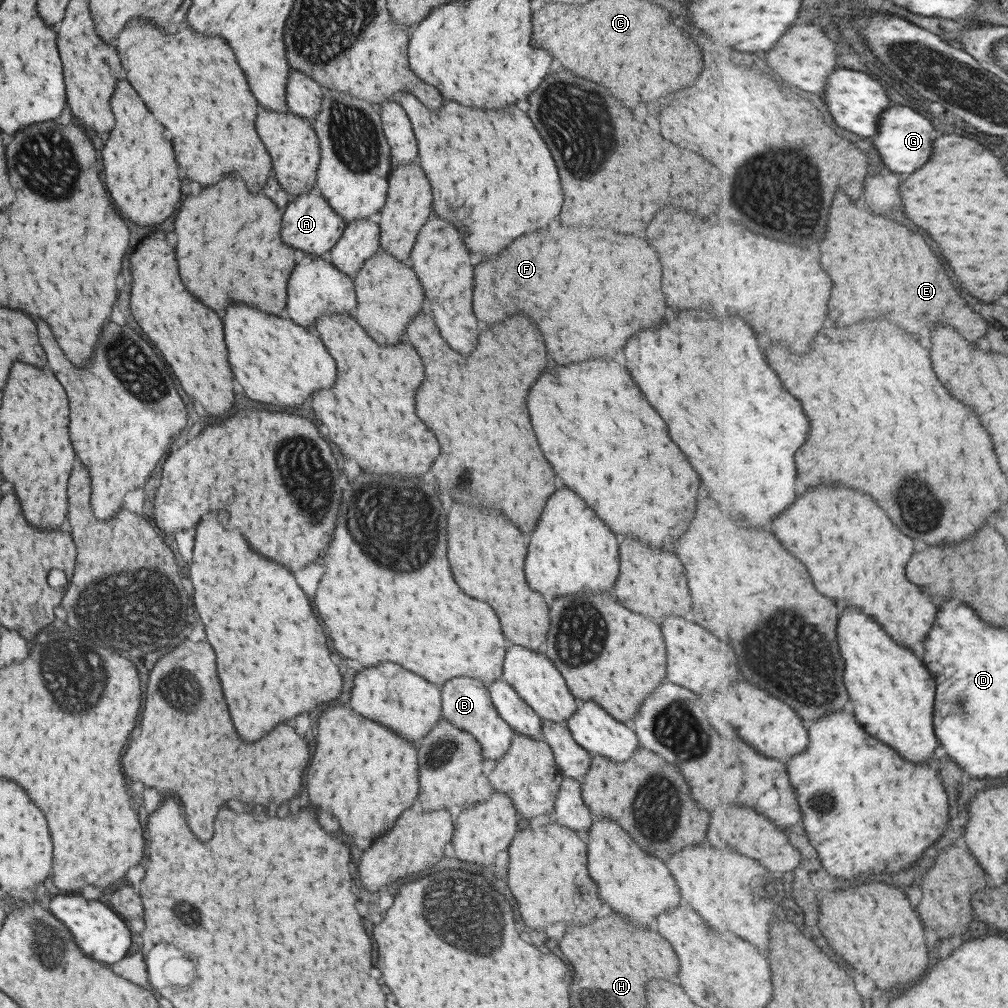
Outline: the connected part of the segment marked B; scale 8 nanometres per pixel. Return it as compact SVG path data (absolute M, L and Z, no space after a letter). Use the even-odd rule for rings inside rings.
M457 676L444 684L441 689L441 714L454 727L471 734L477 744L481 746L481 753L485 760L500 760L507 750L515 732L506 724L493 705L489 687L481 680L469 676Z

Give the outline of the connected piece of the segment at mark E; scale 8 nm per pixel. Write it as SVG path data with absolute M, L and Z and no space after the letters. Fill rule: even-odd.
M848 194L846 200L838 198L838 202L834 202L830 232L822 242L822 250L824 268L836 282L832 318L836 318L838 326L852 326L854 322L888 318L898 322L900 326L906 326L908 334L920 334L924 332L924 328L934 330L936 322L938 326L952 324L960 328L972 342L980 342L988 334L986 318L968 306L966 298L962 298L958 288L952 284L946 266L942 262L932 262L940 258L934 254L924 234L884 216L876 216L870 210L860 210L852 204ZM898 246L912 248L912 252L900 252ZM916 260L924 260L924 266L918 268Z

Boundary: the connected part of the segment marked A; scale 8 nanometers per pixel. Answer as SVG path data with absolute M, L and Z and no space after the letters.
M314 192L299 194L296 200L292 200L284 212L282 218L282 240L284 244L290 244L292 248L313 256L327 256L331 248L340 240L345 227L344 220L338 216L328 201Z

